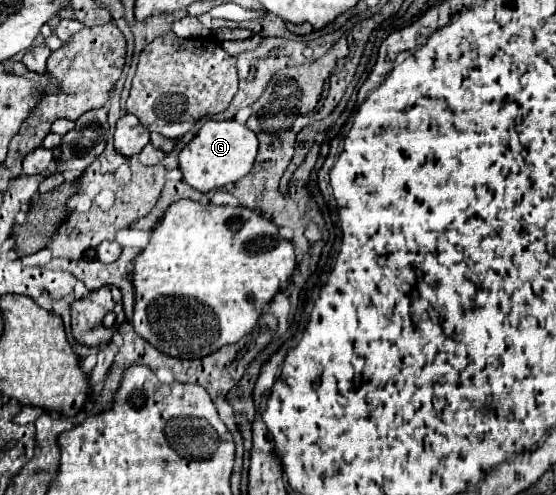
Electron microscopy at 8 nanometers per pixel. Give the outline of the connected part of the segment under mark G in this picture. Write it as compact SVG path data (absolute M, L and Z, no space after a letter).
M206 121L198 135L180 151L180 171L190 187L210 193L246 177L254 167L256 153L258 139L246 125L238 121Z

